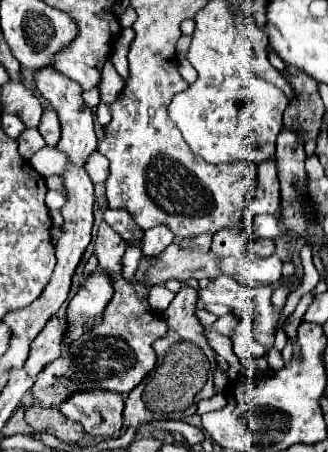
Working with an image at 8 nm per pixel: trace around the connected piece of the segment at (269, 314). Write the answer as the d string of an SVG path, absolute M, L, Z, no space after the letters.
M218 276L214 278L208 288L200 290L200 298L204 304L224 304L236 318L236 322L252 322L254 324L254 334L262 346L274 346L274 336L276 336L276 326L282 314L282 308L274 308L270 302L270 288L246 288L232 280L230 276Z

